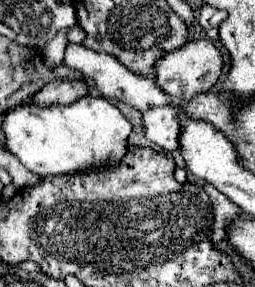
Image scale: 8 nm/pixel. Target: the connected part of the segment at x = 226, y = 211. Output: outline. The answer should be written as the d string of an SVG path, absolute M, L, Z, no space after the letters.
M204 184L202 188L206 190L206 194L212 202L212 212L214 212L210 242L218 244L226 238L226 224L230 224L230 220L234 220L238 216L238 206L234 202L230 202L222 192L218 192L212 184Z

